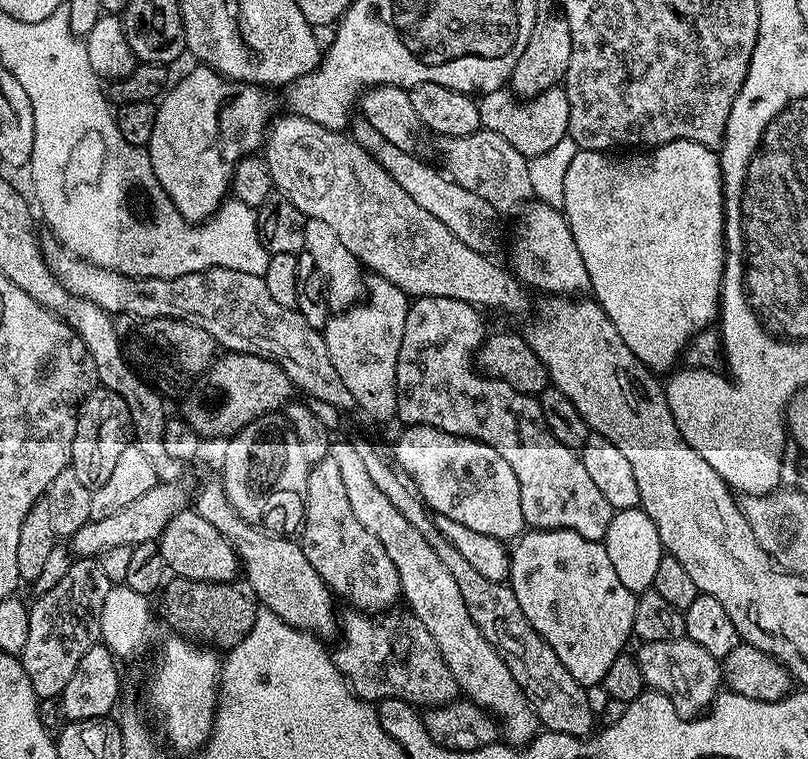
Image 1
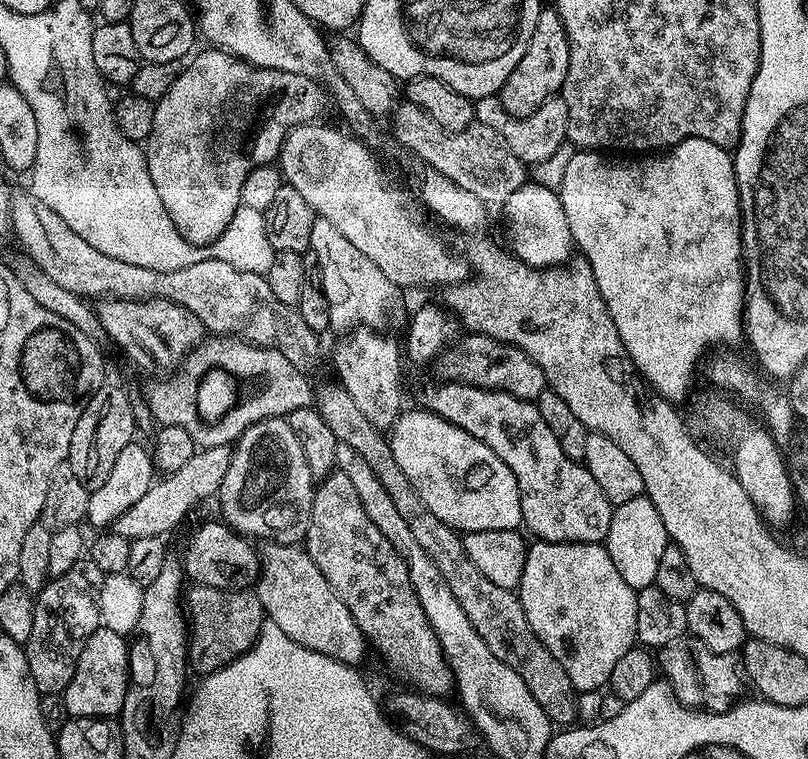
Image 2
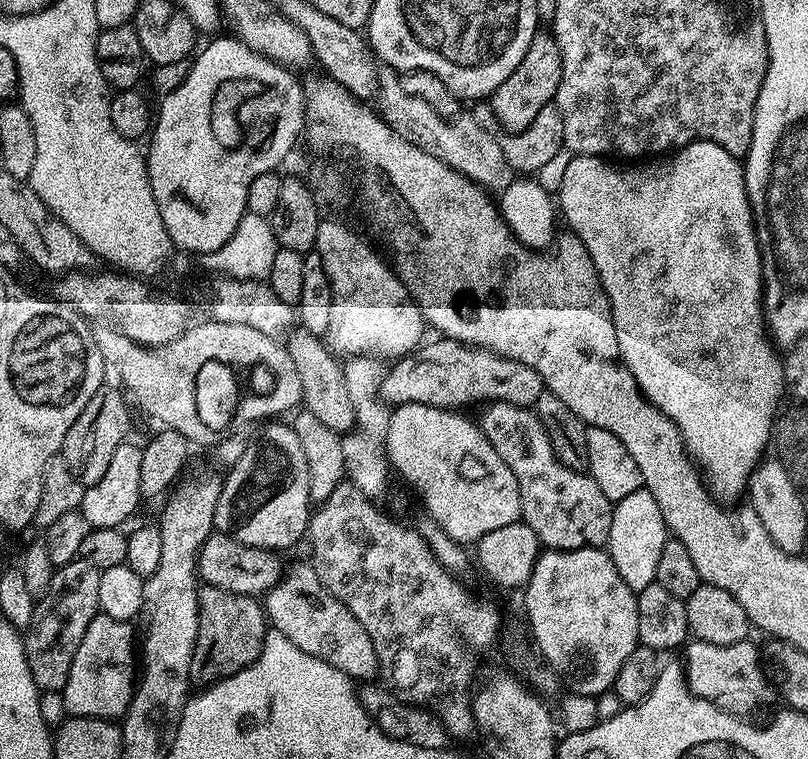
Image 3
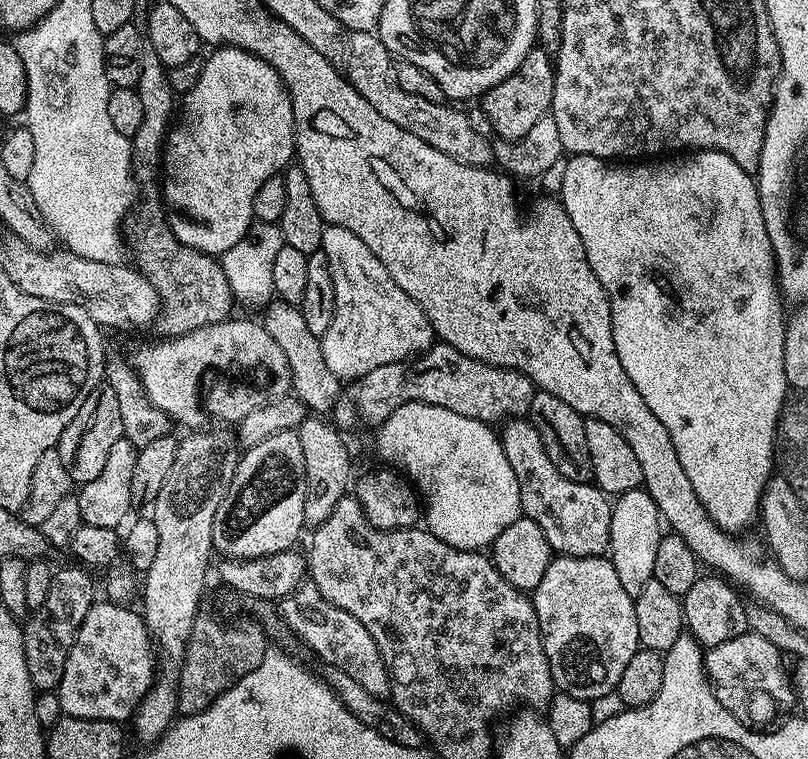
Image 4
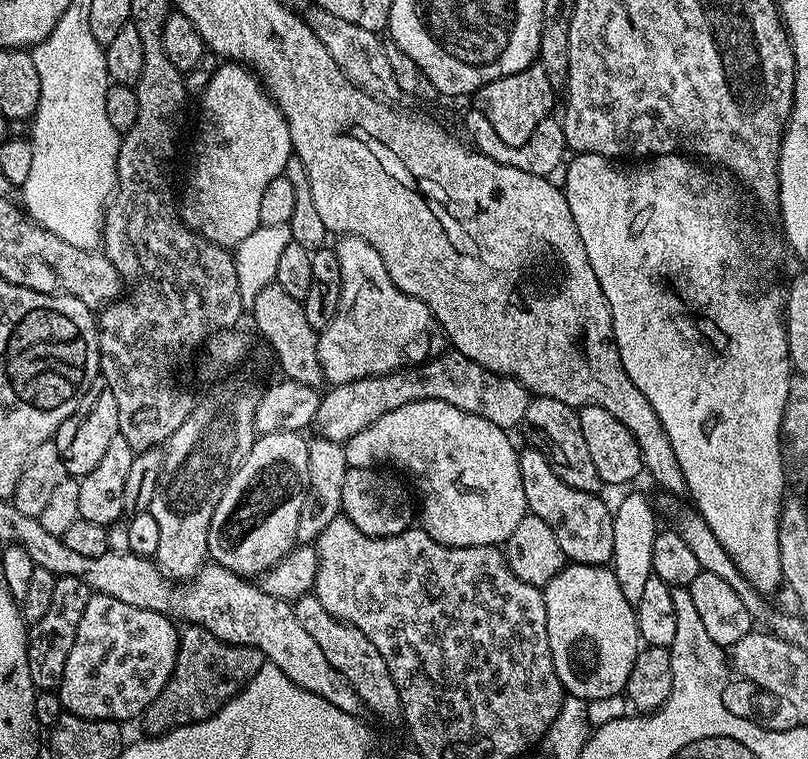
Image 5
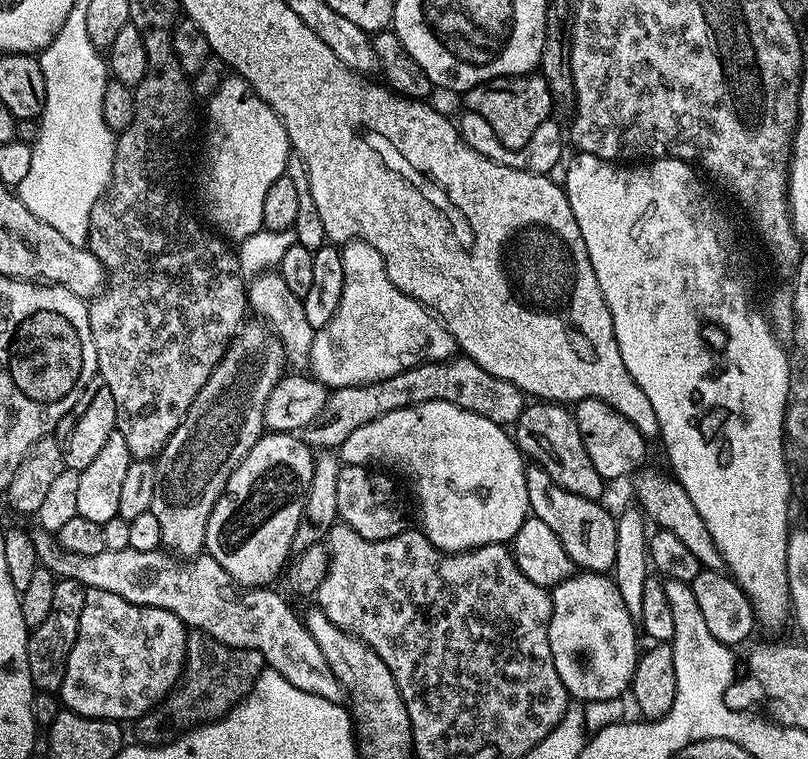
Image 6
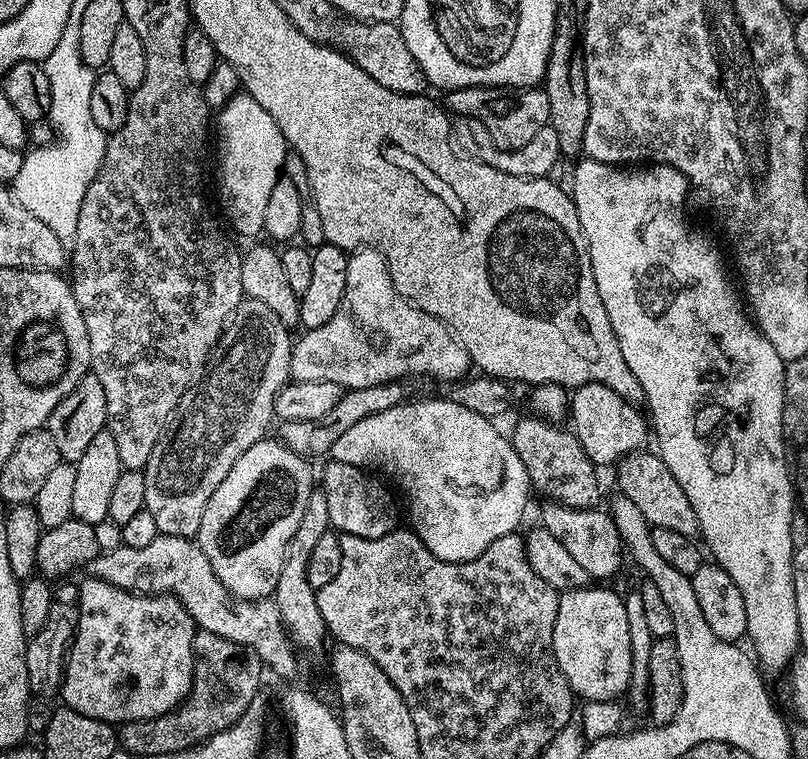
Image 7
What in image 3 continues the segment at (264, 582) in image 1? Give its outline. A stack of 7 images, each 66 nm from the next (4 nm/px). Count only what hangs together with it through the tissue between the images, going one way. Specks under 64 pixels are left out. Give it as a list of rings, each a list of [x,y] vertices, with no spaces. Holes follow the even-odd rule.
[[[289,563],[279,582],[264,593],[262,603],[267,623],[290,638],[298,650],[306,650],[306,654],[342,670],[356,682],[368,682],[377,675],[380,663],[370,634],[366,634],[362,622],[358,622],[358,618],[354,618],[354,614],[326,590],[326,586],[322,586],[311,563]]]

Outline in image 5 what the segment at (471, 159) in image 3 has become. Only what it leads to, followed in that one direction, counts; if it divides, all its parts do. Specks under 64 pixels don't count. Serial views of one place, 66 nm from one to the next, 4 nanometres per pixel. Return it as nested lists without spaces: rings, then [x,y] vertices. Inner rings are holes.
[[[315,4],[309,8],[310,10],[304,14],[304,19],[317,34],[322,46],[330,50],[330,58],[338,62],[338,66],[346,74],[349,82],[385,102],[400,102],[396,100],[405,99],[404,91],[398,86],[394,72],[390,70],[390,60],[386,58],[385,41],[380,41],[381,37],[377,33],[362,30],[362,26],[354,26],[354,22],[345,22],[343,18],[334,18],[334,14],[322,10]]]

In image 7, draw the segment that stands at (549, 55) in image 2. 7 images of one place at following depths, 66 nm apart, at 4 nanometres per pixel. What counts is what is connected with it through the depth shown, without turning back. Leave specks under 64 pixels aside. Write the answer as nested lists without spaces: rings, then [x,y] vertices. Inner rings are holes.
[[[466,86],[451,89],[445,96],[448,97],[442,100],[443,107],[452,116],[465,116],[482,122],[482,126],[490,130],[490,138],[494,138],[499,148],[505,148],[508,152],[526,146],[526,142],[530,142],[534,134],[542,130],[542,126],[549,124],[550,98],[540,86],[520,91],[486,86]]]

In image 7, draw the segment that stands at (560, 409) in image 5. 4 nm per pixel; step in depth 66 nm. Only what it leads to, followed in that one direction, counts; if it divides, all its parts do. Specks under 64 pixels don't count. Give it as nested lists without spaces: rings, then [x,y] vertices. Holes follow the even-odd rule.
[[[531,414],[525,415],[525,420],[520,420],[510,431],[510,439],[518,458],[522,458],[522,466],[526,466],[529,485],[536,488],[545,497],[545,501],[571,508],[594,508],[601,502],[600,500],[600,476],[597,465],[592,463],[592,459],[582,450],[578,438],[567,427],[559,423],[543,419]]]

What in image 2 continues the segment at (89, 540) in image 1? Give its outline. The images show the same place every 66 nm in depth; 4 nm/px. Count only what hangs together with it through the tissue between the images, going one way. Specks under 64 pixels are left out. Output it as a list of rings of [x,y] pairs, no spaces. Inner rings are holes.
[[[214,446],[213,448],[200,448],[190,458],[190,462],[185,462],[180,469],[161,475],[142,494],[142,499],[134,502],[122,518],[118,518],[114,525],[115,535],[127,540],[137,540],[138,538],[154,538],[155,536],[167,537],[168,532],[172,532],[179,526],[184,515],[191,510],[195,504],[200,504],[203,500],[208,500],[219,493],[222,486],[222,478],[230,466],[232,448],[229,446]]]

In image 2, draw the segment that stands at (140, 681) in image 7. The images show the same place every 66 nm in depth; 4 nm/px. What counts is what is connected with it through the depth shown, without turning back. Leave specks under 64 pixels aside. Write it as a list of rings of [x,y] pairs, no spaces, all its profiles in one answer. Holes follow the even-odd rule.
[[[103,626],[96,628],[94,634],[86,638],[86,646],[82,646],[82,654],[78,654],[78,666],[74,670],[74,678],[70,678],[70,686],[66,686],[62,694],[69,717],[119,717],[130,683],[129,659],[130,644],[125,637]]]

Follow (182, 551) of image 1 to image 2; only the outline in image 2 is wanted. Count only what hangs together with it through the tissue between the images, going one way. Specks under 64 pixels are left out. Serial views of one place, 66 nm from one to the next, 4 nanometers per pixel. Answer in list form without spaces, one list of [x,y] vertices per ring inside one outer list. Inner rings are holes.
[[[219,519],[200,524],[184,544],[182,571],[192,584],[214,586],[218,590],[248,590],[260,575],[260,557],[245,537],[235,533]]]

